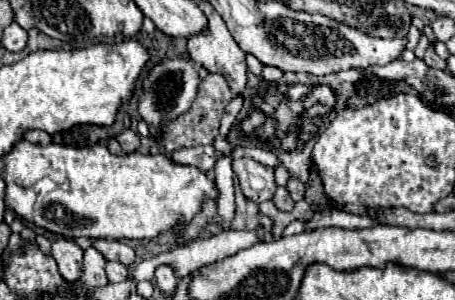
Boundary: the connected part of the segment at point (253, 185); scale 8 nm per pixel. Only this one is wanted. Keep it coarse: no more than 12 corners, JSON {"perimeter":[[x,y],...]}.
{"perimeter":[[251,158],[233,160],[243,196],[273,198],[271,168]]}

